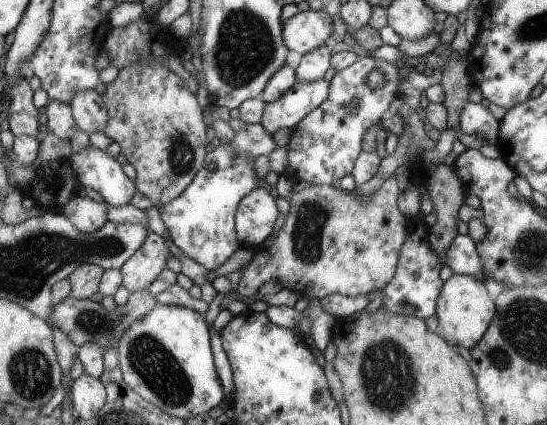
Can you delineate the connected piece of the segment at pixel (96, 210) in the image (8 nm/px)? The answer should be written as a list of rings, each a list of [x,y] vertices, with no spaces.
[[[71,196],[69,202],[60,208],[60,212],[73,224],[81,234],[91,234],[101,228],[107,220],[107,202],[95,202],[89,197]]]

